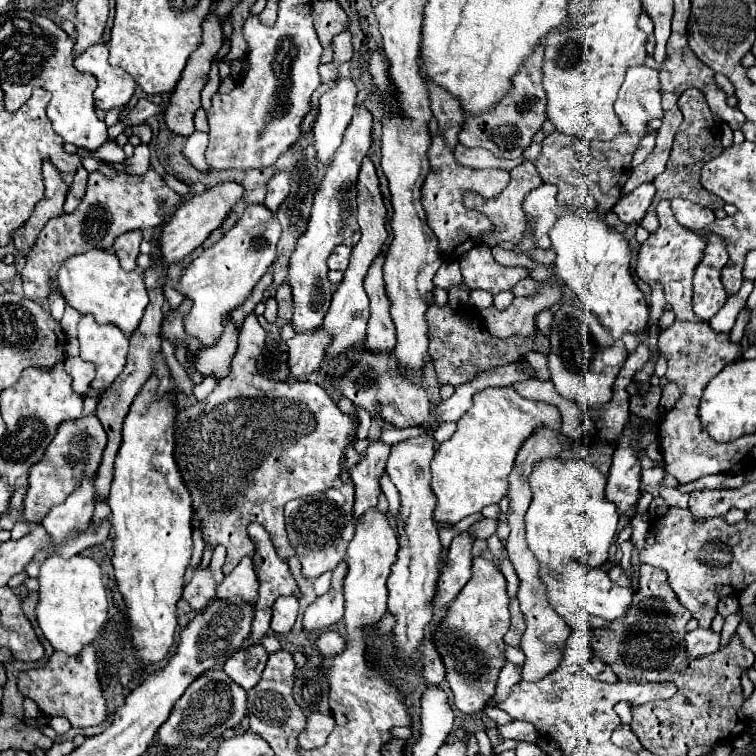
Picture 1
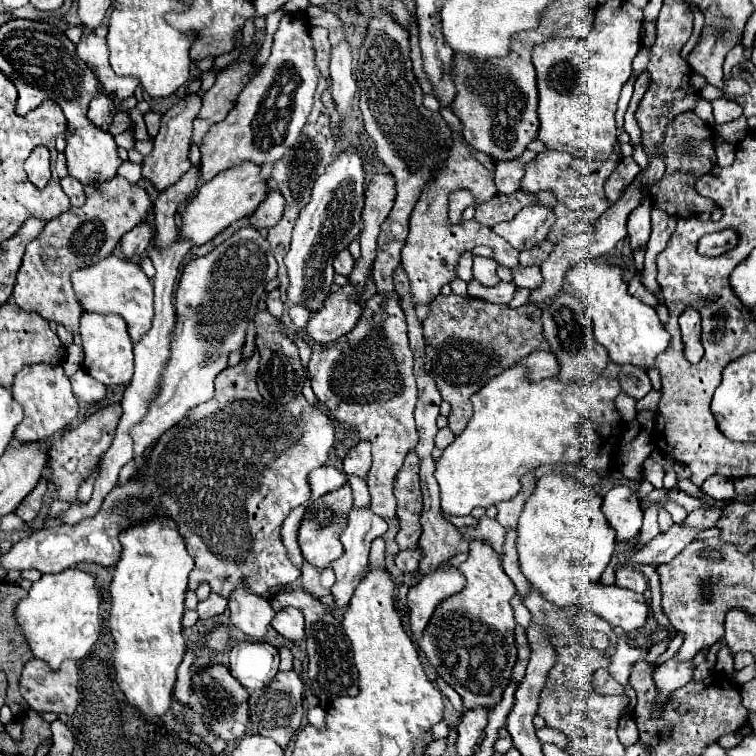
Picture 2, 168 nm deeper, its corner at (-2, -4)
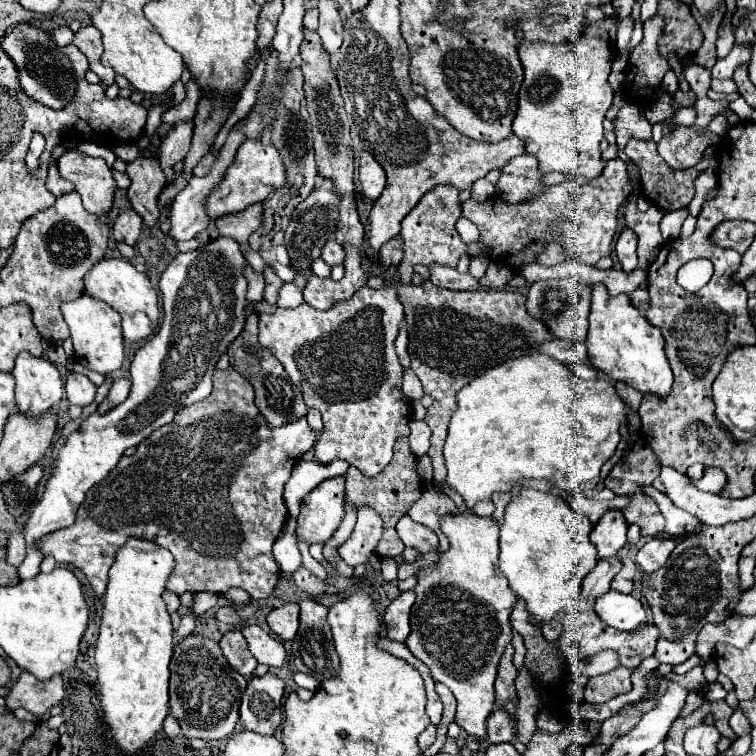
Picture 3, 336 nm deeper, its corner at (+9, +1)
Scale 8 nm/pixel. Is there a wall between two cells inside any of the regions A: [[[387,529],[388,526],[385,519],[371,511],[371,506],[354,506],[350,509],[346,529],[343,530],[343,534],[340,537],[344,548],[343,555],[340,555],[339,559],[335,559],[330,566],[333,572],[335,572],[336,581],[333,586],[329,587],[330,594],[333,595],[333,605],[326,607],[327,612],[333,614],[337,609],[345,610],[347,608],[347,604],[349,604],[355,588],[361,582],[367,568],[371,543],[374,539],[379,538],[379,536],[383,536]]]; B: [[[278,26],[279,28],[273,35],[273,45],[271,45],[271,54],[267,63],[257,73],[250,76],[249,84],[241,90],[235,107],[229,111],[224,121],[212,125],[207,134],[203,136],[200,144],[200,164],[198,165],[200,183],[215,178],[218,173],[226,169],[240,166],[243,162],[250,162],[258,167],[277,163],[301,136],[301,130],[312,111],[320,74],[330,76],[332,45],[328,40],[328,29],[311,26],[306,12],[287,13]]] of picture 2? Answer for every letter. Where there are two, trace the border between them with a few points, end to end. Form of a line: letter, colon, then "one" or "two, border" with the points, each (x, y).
A: one
B: two, border (311, 26), (309, 34), (313, 42), (315, 66), (320, 73)

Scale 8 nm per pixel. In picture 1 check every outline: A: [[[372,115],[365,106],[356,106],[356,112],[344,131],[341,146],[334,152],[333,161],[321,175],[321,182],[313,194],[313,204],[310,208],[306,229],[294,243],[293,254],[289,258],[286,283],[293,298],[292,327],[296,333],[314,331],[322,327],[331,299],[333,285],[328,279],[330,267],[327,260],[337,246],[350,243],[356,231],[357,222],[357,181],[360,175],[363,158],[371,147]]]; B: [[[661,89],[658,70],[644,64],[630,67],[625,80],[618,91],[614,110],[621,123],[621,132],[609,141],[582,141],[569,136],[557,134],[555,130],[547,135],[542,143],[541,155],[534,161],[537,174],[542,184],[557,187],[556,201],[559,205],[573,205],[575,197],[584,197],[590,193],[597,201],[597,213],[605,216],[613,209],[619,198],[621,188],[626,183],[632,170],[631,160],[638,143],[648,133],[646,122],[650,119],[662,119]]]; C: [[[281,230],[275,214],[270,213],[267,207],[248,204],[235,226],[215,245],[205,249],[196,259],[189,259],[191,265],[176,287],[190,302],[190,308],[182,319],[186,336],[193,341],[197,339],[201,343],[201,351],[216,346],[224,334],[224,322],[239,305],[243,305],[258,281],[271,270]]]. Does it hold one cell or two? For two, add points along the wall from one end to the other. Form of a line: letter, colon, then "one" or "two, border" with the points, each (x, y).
A: one
B: one
C: one

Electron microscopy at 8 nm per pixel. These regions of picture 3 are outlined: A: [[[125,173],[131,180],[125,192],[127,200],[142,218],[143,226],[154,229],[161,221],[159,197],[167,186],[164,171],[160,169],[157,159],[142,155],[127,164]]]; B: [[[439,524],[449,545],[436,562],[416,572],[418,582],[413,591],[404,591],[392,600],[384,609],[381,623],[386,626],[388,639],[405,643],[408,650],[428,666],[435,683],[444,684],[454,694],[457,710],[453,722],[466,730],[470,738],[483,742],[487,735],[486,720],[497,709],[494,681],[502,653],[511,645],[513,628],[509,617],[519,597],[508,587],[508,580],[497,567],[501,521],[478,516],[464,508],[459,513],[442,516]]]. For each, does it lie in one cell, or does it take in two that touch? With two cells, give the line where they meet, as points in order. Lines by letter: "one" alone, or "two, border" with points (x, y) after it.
A: one
B: two, border (413, 591), (414, 601), (411, 605), (409, 616), (410, 630), (404, 640), (405, 642)

